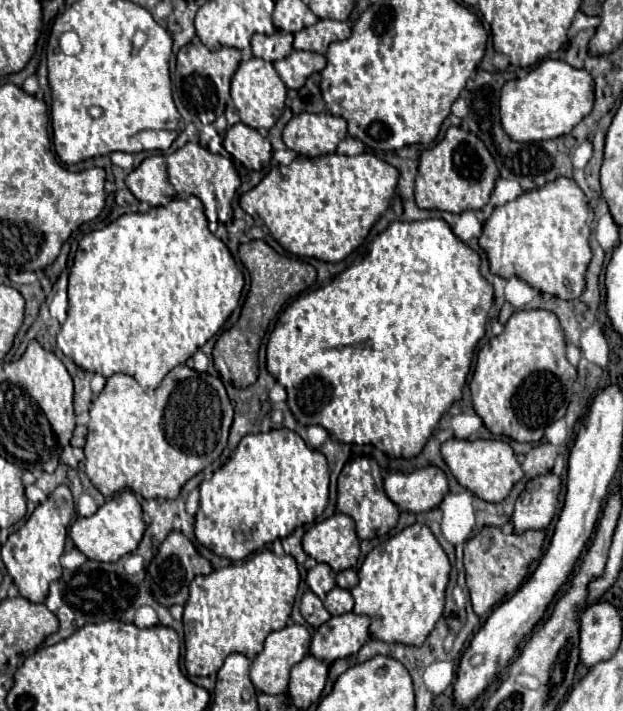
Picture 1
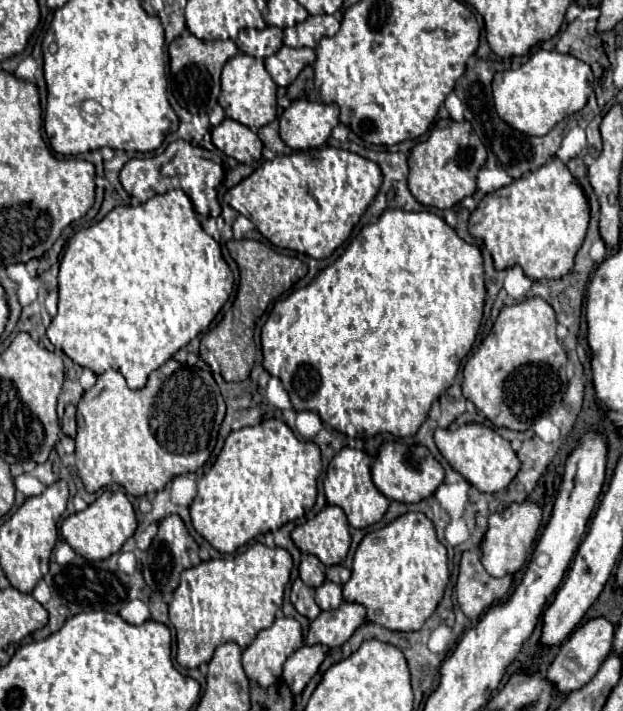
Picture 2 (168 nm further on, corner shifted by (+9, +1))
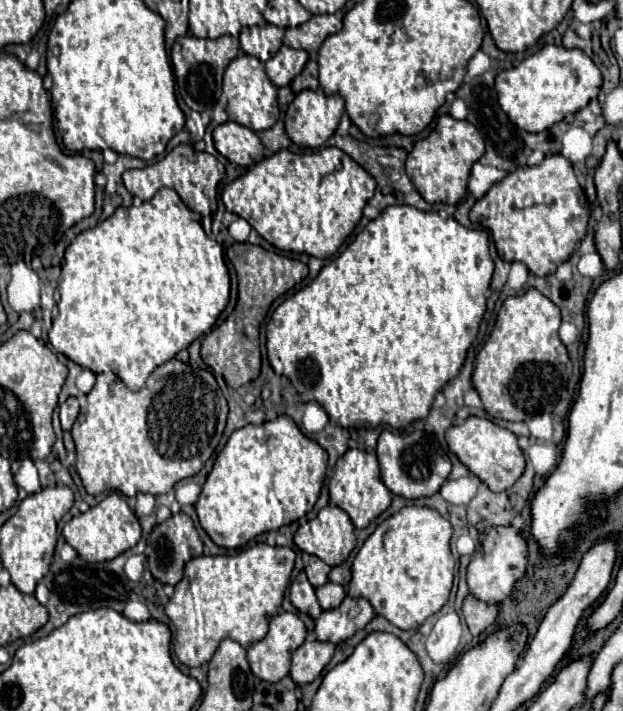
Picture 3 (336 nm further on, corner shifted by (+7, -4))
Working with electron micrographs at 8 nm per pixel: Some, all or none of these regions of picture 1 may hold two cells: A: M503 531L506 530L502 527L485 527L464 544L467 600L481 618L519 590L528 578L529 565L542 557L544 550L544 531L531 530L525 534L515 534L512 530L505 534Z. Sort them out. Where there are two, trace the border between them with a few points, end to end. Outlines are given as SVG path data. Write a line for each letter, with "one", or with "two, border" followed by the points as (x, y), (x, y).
A: one

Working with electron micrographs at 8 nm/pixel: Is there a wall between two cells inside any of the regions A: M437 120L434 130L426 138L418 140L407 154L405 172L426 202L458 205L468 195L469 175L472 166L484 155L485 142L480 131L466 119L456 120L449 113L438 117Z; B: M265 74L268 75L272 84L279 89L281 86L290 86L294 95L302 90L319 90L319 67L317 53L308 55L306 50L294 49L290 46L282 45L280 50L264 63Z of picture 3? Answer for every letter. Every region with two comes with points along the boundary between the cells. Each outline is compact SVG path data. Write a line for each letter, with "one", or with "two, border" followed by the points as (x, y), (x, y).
A: one
B: two, border (309, 55), (303, 67), (289, 85)

